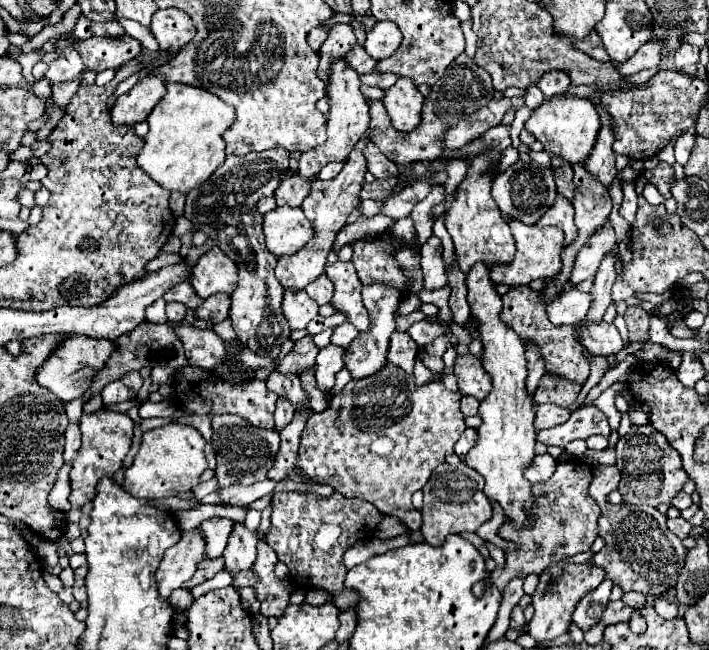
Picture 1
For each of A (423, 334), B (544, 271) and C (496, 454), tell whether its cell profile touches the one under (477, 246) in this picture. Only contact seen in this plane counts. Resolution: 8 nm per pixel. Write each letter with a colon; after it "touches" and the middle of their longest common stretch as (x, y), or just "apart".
A: apart
B: touches (514, 244)
C: touches (476, 263)

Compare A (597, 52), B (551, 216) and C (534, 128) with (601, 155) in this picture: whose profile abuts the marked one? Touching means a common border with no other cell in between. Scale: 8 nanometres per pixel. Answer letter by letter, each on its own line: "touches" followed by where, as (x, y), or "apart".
A: apart
B: apart
C: touches (597, 132)

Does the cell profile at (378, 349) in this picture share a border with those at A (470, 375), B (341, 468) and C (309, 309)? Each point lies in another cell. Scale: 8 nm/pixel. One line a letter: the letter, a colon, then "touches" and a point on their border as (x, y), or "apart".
A: apart
B: touches (371, 375)
C: apart

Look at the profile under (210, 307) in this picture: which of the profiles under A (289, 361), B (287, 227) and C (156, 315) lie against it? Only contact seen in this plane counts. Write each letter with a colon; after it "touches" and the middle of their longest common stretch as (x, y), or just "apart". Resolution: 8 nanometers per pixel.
A: apart
B: apart
C: apart

